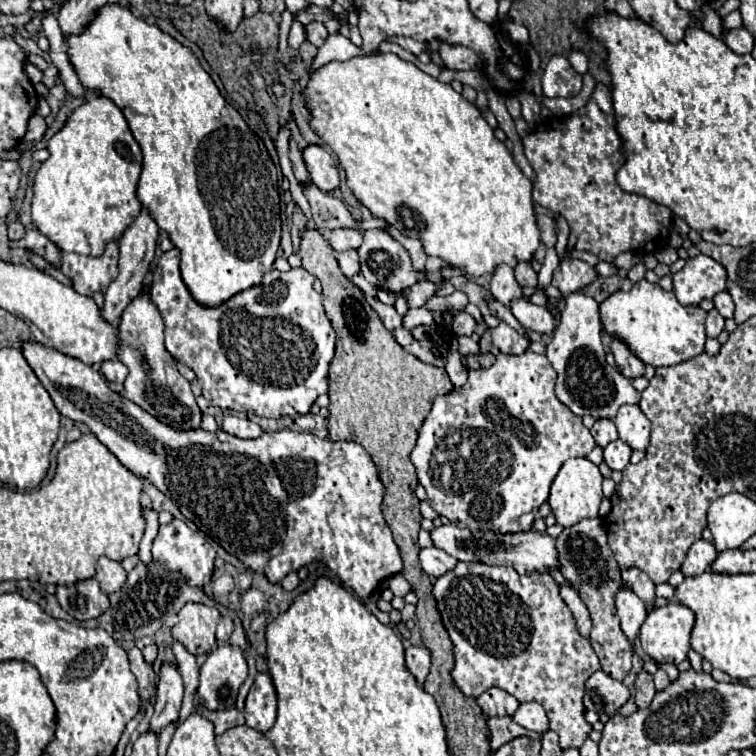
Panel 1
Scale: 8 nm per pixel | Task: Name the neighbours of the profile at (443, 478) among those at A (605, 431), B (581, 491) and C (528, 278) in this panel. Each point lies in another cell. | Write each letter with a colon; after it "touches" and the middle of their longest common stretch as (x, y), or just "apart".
A: touches (593, 436)
B: touches (559, 470)
C: apart

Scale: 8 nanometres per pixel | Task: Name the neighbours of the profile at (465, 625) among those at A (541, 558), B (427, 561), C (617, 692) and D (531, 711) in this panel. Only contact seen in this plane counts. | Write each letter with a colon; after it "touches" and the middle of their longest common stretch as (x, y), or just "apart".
A: touches (504, 566)
B: touches (447, 571)
C: touches (584, 688)
D: touches (543, 709)

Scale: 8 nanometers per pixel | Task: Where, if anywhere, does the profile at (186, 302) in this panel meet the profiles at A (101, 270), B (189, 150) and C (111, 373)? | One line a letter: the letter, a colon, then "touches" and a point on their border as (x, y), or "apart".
A: apart
B: touches (227, 300)
C: apart

